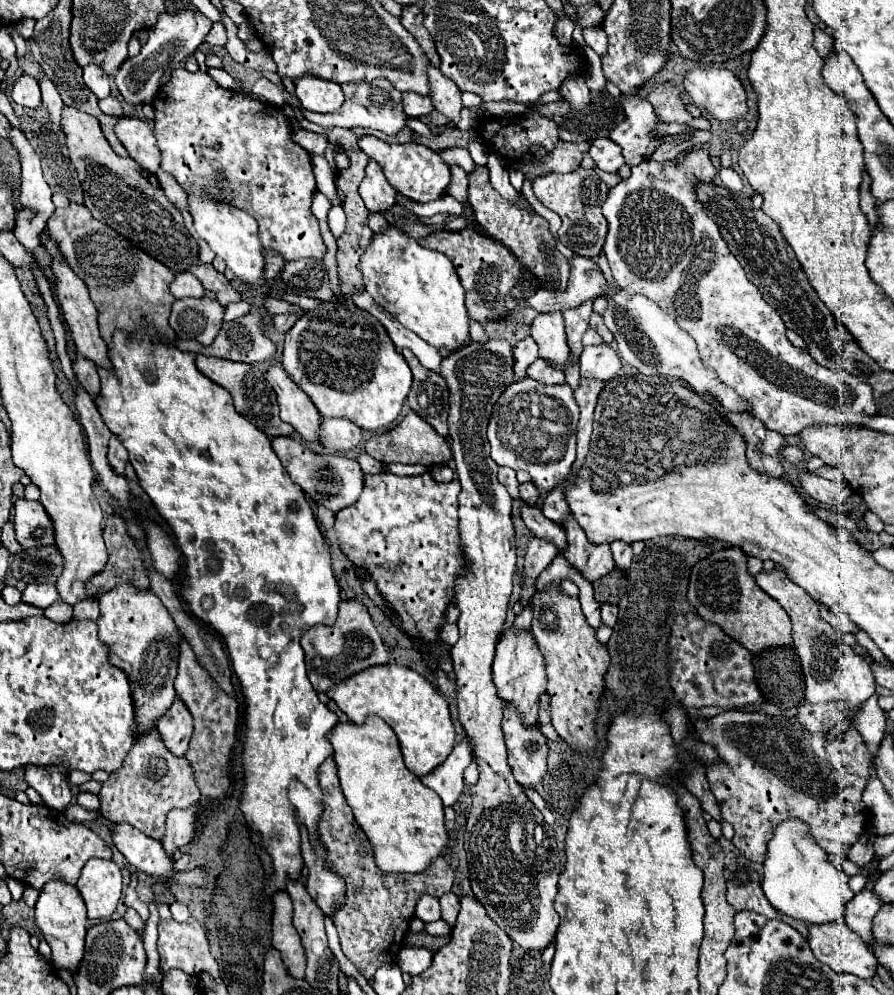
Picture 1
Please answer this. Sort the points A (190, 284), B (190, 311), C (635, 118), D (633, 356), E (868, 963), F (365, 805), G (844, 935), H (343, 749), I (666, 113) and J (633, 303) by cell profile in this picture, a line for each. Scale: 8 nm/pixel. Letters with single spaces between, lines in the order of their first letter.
A
B
C
D J
E G
F H
I

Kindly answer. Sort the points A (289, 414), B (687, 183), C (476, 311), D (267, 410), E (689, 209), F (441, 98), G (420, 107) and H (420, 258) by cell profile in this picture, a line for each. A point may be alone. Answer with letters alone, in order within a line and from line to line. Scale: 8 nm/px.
A
B E
C
D
F
G
H

